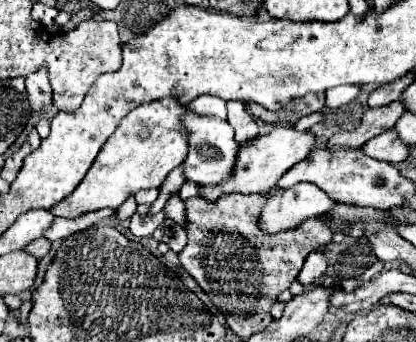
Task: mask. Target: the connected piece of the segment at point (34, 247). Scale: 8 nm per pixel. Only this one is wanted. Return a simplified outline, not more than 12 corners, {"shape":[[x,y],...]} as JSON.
{"shape":[[47,238],[31,242],[25,252],[35,258],[43,258],[51,242]]}

